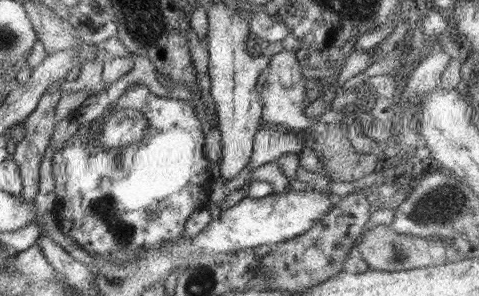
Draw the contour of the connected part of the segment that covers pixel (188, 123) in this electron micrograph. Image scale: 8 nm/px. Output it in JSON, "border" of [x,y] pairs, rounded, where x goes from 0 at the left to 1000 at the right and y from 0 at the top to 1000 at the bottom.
{"border":[[[284,284],[267,294],[238,351],[238,375],[261,365],[294,372],[313,395],[307,459],[294,480],[244,497],[244,507],[215,507],[194,486],[207,399],[180,426],[165,419],[161,449],[132,500],[115,507],[106,581],[119,662],[113,726],[123,770],[190,865],[244,892],[282,878],[286,855],[311,834],[334,834],[344,814],[376,807],[390,740],[434,679],[441,622],[424,419],[399,345],[328,324],[305,287]]]}

